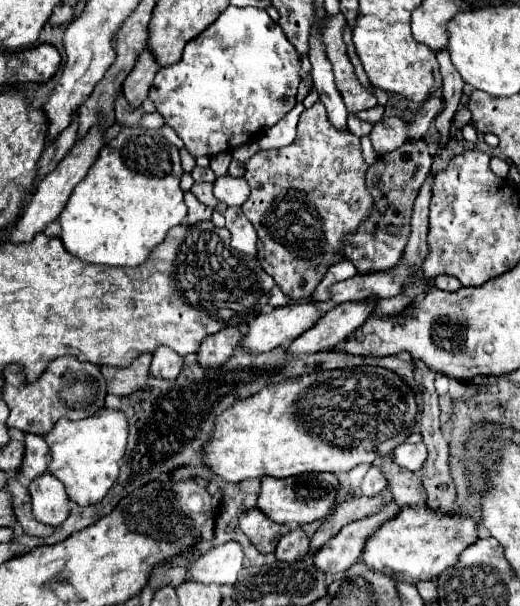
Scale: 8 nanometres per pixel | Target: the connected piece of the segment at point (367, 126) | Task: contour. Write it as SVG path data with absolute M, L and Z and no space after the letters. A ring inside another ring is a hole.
M349 115L347 127L349 127L349 131L351 131L355 137L365 137L365 135L369 135L369 133L371 133L371 129L373 129L373 125L371 125L371 123L361 121L361 119L357 119L355 115Z

